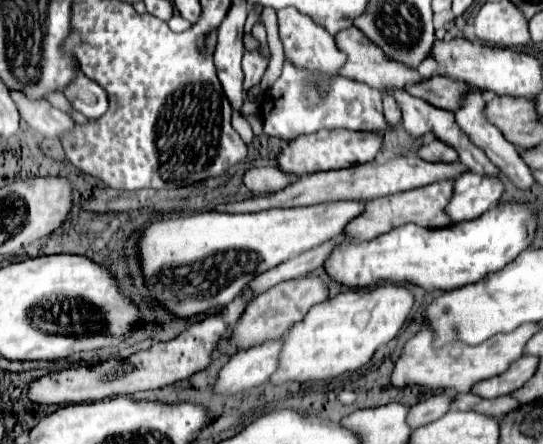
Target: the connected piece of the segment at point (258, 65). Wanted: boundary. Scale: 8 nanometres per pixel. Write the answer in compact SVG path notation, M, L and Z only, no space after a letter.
M246 51L246 53L244 53L242 69L244 69L244 89L246 89L246 91L260 83L266 65L268 65L268 61L262 59L258 51Z

